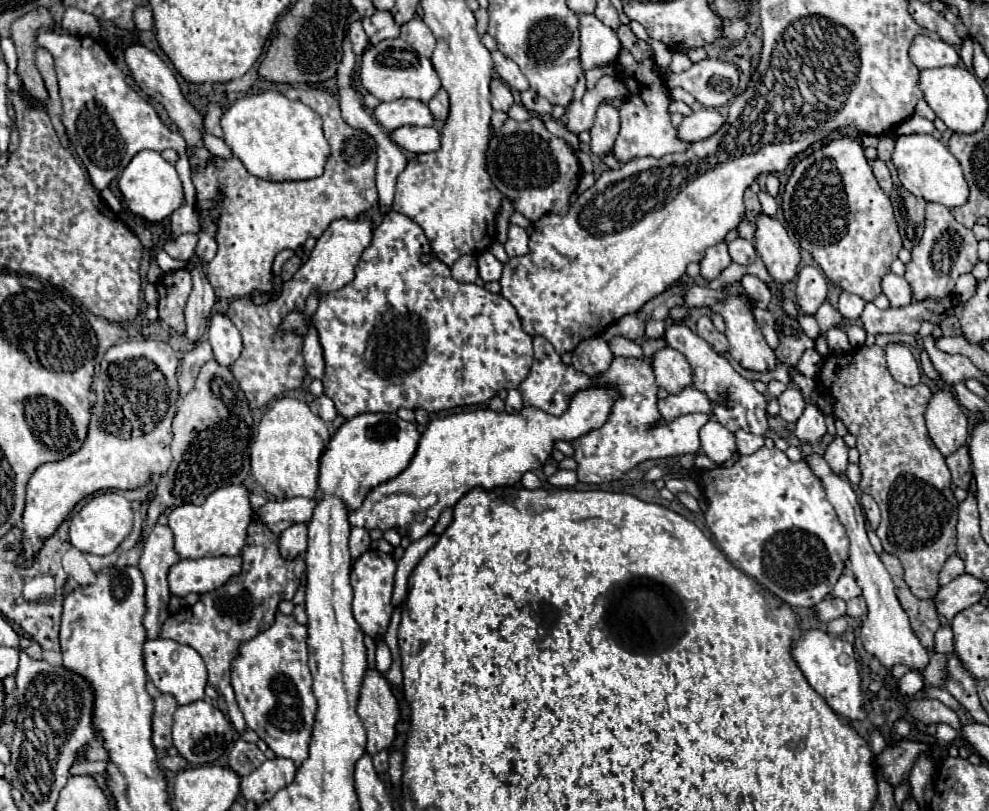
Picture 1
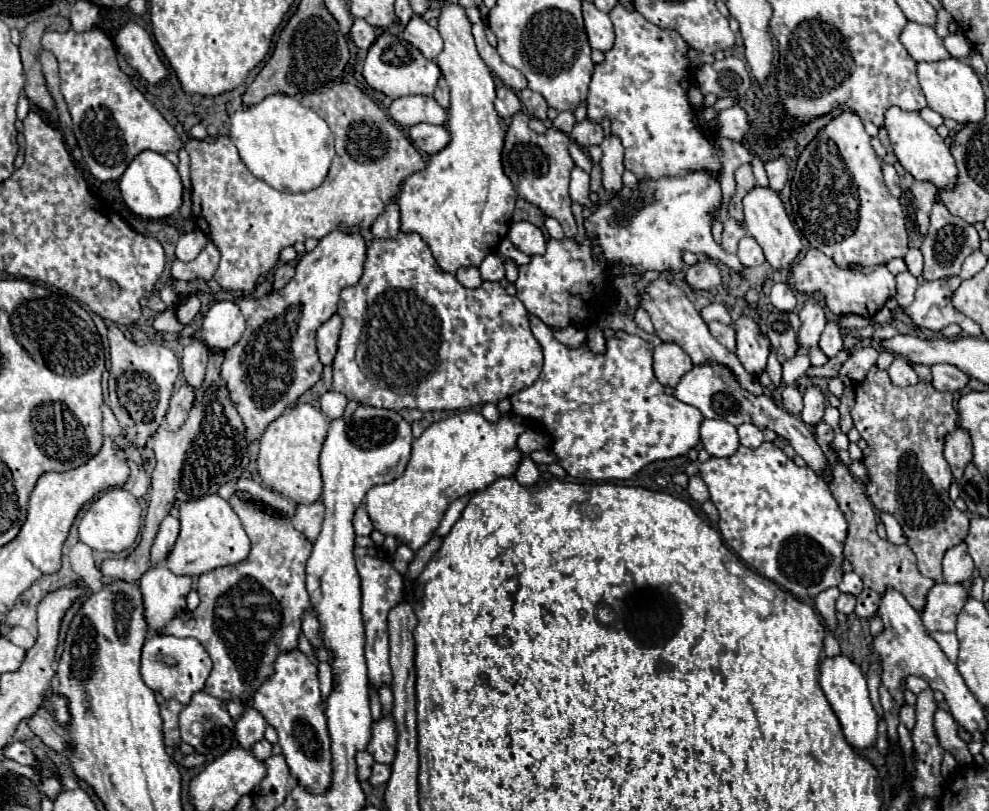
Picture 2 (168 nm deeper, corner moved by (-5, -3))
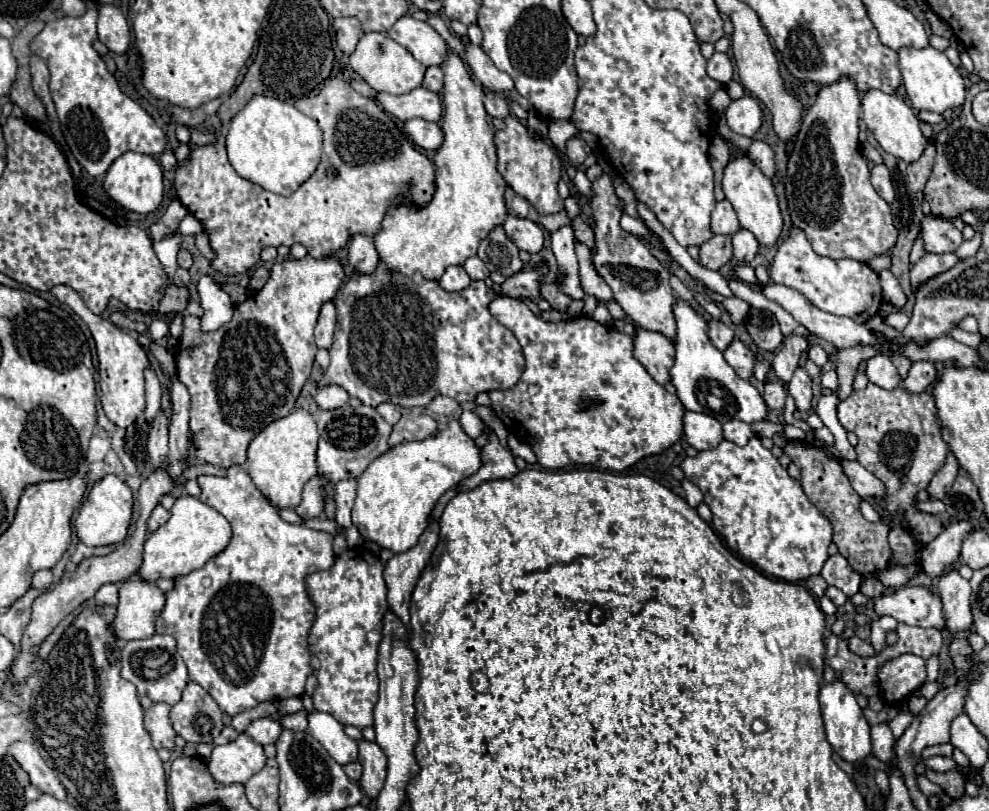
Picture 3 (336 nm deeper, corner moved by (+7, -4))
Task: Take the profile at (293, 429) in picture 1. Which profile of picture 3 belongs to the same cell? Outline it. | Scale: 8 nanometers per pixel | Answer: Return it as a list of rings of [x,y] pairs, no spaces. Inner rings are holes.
[[[294,409],[290,415],[272,421],[252,439],[244,467],[258,491],[276,507],[296,507],[302,499],[304,485],[316,475],[316,443],[316,421],[308,411]]]

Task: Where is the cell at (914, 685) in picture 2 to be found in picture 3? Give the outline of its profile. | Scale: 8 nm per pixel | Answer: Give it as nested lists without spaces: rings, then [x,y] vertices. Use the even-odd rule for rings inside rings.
[[[900,655],[890,659],[878,671],[882,697],[888,703],[898,703],[912,695],[916,687],[926,681],[926,665],[922,657],[916,655]]]

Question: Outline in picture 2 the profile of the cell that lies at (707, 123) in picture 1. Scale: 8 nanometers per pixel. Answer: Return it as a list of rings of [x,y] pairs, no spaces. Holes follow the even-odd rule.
[[[732,106],[728,110],[722,110],[718,116],[718,132],[720,136],[738,142],[744,134],[750,132],[750,118],[742,106]]]

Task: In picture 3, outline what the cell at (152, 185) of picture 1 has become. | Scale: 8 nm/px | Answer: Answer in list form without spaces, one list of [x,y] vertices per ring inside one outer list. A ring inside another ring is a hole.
[[[124,153],[124,157],[118,157],[104,179],[104,189],[106,193],[124,209],[134,211],[134,213],[152,213],[160,207],[162,199],[164,199],[164,187],[162,187],[162,167],[160,163],[150,157],[150,155],[142,155],[142,153]]]

